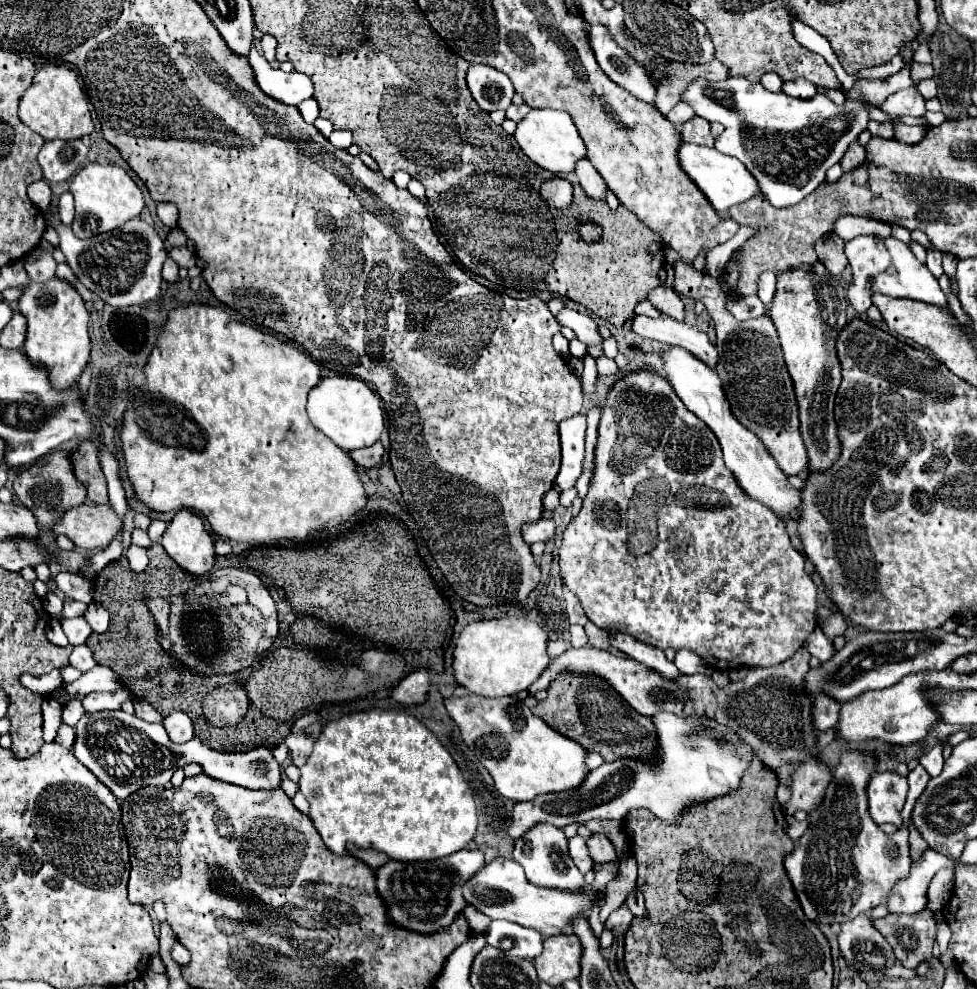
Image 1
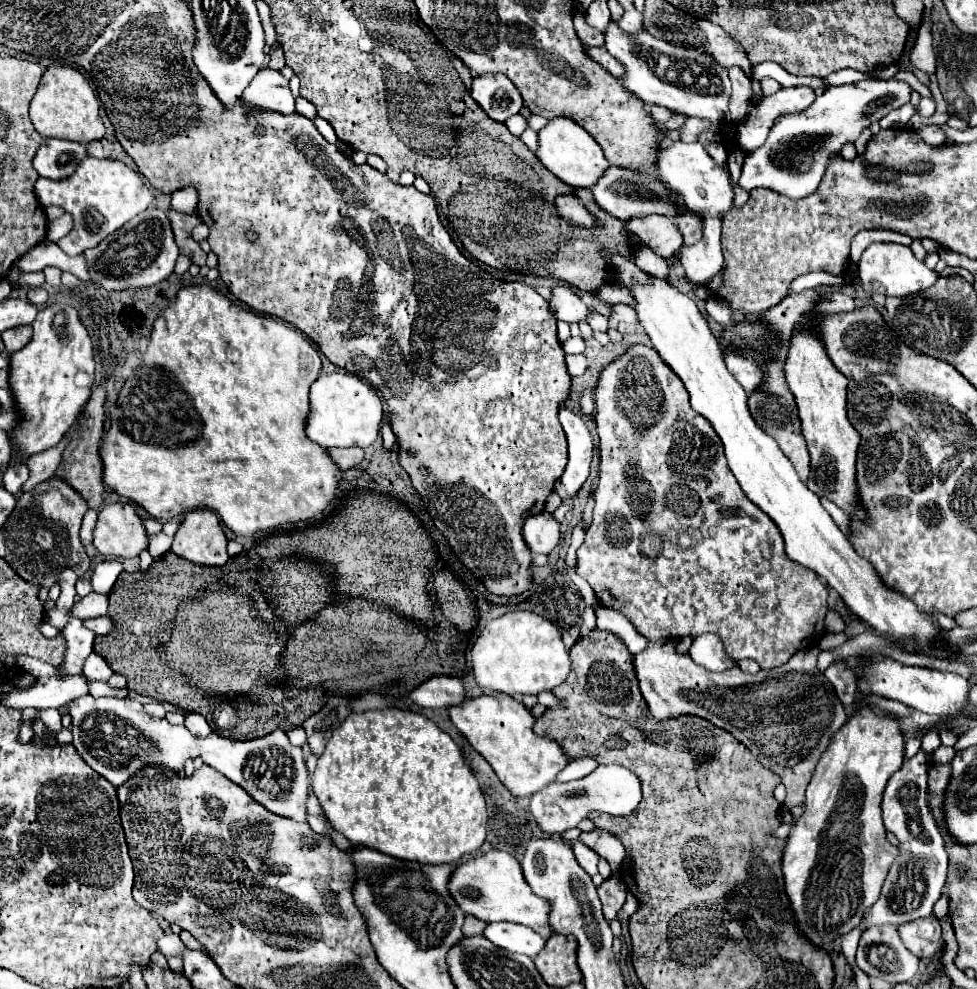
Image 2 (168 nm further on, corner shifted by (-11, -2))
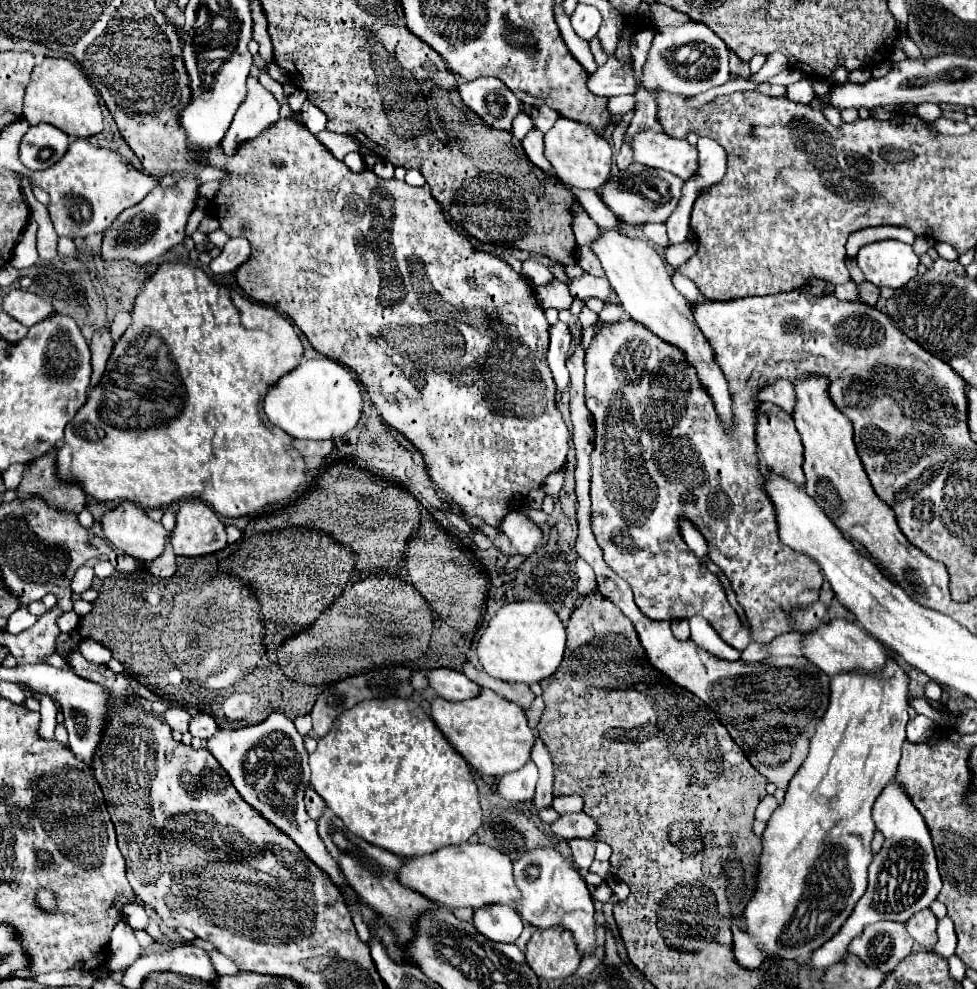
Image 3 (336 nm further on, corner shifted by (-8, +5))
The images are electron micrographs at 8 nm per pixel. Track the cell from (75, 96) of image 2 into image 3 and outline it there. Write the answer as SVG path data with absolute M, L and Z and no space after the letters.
M45 58L33 68L31 82L25 90L23 118L35 124L51 124L75 138L89 138L103 130L103 114L99 108L97 90L92 86L81 69L65 58Z

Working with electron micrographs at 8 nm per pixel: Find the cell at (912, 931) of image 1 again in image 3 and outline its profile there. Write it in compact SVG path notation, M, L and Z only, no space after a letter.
M923 910L923 912L917 912L915 916L911 916L911 920L905 922L905 928L907 928L909 936L925 950L931 950L933 944L937 942L937 934L935 934L937 918L931 910Z

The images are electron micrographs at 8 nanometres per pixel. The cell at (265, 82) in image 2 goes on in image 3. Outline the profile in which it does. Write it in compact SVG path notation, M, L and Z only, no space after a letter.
M249 76L247 96L239 106L239 112L235 112L235 118L221 142L223 150L231 154L241 142L259 136L261 130L269 128L279 120L279 110L279 100L267 88L263 88L257 78Z

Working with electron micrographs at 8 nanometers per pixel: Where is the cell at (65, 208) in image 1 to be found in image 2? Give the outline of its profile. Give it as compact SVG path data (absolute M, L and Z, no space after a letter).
M64 213L62 217L46 223L46 239L56 243L56 241L62 239L64 235L68 235L70 229L72 229L72 217L70 217L68 213Z

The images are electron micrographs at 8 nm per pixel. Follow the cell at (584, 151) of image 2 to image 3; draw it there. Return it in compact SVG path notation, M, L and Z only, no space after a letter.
M559 116L549 132L545 132L545 158L551 162L557 178L569 188L597 190L605 184L611 170L611 146L591 126Z

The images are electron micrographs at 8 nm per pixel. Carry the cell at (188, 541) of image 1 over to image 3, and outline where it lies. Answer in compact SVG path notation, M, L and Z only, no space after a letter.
M187 500L177 512L177 526L171 536L177 556L205 556L227 546L223 522L201 500Z

